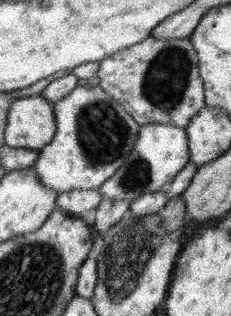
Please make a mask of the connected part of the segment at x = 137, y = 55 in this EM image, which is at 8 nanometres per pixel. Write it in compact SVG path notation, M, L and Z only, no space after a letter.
M190 37L184 39L147 39L99 61L99 87L115 99L138 125L169 123L185 127L205 106L204 81L200 78L198 53Z

